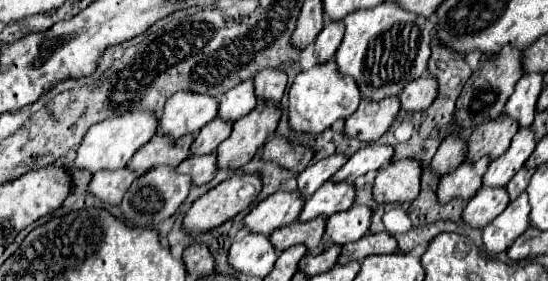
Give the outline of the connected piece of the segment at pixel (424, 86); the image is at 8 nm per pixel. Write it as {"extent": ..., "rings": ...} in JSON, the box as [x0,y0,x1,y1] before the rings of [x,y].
{"extent":[399,75,439,111],"rings":[[[423,75],[417,81],[411,81],[405,85],[403,93],[399,95],[401,99],[401,109],[405,111],[425,111],[437,97],[439,85],[435,77]]]}

